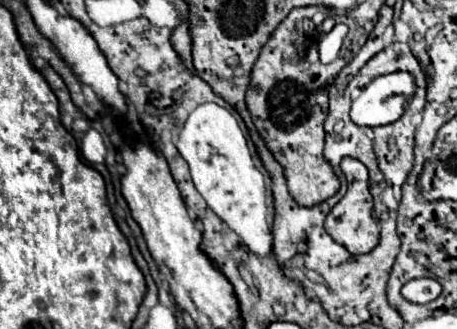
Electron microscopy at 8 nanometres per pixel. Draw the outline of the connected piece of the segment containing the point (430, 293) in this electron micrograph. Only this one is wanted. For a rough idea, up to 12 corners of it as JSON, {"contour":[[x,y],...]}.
{"contour":[[433,278],[409,280],[401,294],[415,304],[427,304],[441,294]]}

